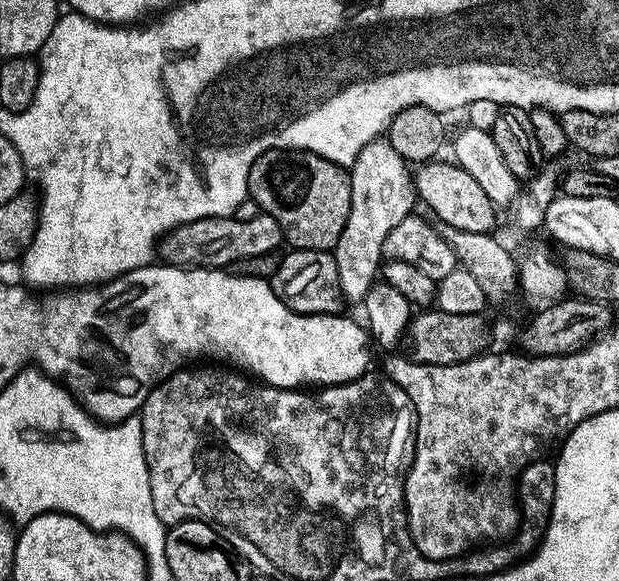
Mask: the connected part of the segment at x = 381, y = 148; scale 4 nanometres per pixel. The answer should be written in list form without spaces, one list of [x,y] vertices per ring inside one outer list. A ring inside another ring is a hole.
[[[378,140],[362,148],[355,164],[349,170],[349,179],[351,180],[351,212],[343,228],[343,236],[339,236],[337,245],[333,247],[331,253],[339,272],[342,299],[346,303],[361,304],[364,303],[367,292],[374,282],[378,281],[385,252],[385,241],[391,228],[395,228],[404,218],[414,213],[415,187],[410,163],[406,162],[403,156],[399,156],[399,152],[395,152],[395,148],[388,140]]]

